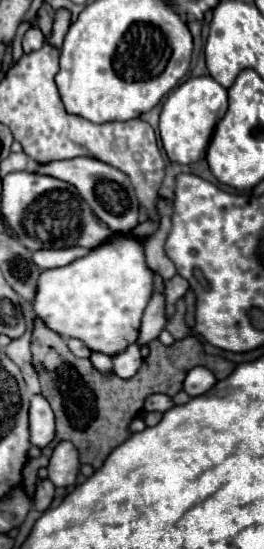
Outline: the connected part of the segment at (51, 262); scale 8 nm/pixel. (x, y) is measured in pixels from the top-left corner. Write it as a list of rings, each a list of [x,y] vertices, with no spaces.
[[[68,247],[68,249],[40,249],[34,251],[34,261],[40,269],[52,269],[52,267],[64,267],[72,263],[78,257],[88,255],[90,251],[84,247]]]

